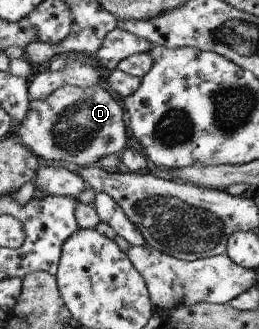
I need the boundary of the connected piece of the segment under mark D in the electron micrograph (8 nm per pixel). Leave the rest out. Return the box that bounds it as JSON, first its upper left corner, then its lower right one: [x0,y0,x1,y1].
[18,85,129,166]

